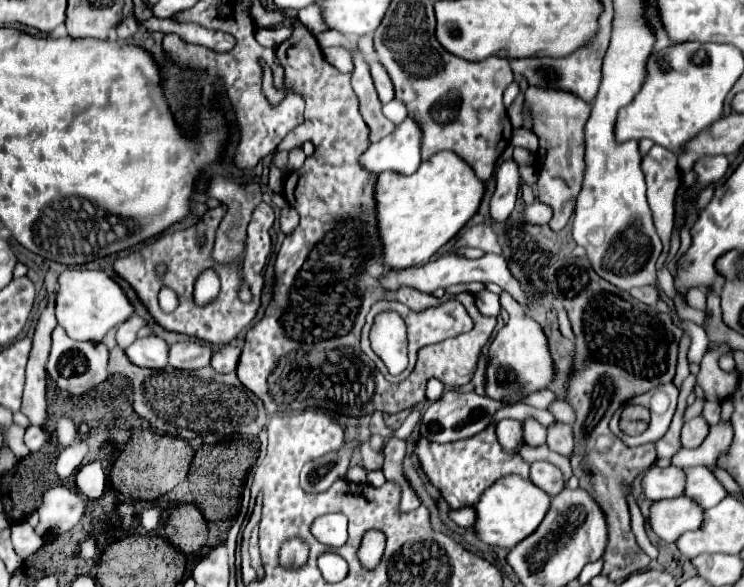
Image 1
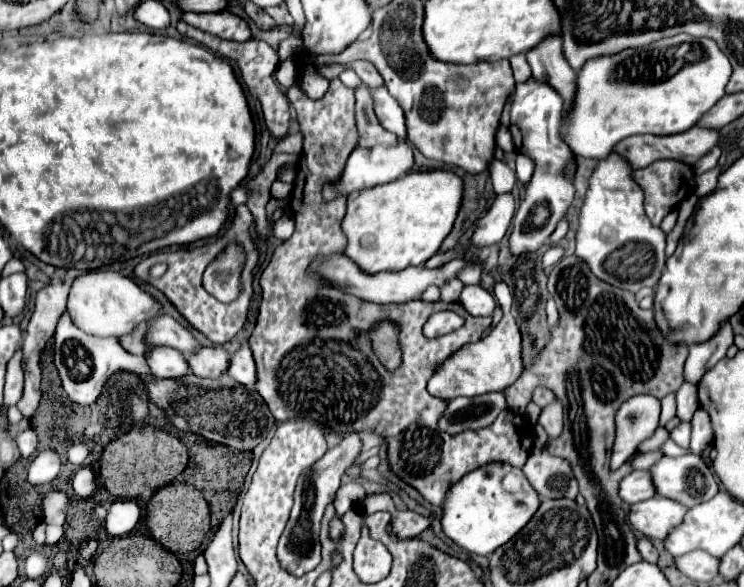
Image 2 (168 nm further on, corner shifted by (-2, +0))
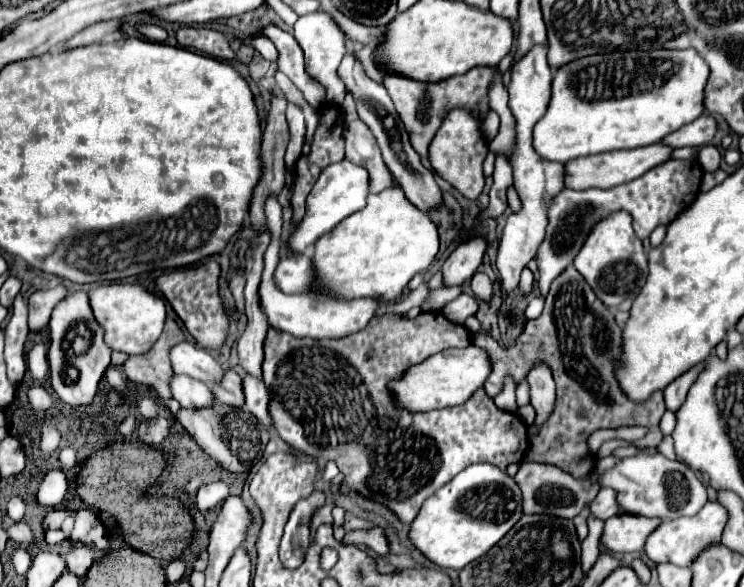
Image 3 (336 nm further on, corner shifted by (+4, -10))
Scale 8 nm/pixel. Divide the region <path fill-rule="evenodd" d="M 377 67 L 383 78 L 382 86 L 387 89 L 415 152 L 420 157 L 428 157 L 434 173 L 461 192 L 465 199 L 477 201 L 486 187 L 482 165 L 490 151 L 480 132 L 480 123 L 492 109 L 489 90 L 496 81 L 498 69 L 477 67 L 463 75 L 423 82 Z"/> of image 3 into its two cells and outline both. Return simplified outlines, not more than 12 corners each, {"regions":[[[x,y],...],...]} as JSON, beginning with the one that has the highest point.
{"regions":[[[377,66],[420,157],[451,110],[482,123],[499,71],[437,82]],[[465,109],[445,116],[429,147],[434,173],[477,201],[489,151]]]}

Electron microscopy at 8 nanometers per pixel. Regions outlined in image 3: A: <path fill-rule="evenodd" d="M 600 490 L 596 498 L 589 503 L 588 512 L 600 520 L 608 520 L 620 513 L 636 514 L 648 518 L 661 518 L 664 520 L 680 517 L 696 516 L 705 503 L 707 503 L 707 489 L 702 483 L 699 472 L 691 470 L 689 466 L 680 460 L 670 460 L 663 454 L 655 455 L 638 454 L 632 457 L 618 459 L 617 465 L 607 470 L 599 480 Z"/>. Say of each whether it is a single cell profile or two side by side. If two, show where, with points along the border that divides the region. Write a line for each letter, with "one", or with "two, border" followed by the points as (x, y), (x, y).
A: two, border (600, 487), (611, 487), (616, 492), (616, 501), (621, 512)

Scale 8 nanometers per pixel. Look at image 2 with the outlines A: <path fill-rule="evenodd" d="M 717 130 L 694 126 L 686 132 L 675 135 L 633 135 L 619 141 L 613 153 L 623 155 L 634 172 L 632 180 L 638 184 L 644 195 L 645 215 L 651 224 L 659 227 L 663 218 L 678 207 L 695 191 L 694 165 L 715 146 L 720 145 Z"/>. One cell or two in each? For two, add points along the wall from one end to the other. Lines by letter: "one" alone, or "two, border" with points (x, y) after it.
A: two, border (693, 165), (679, 159), (663, 158), (657, 159), (634, 171)

